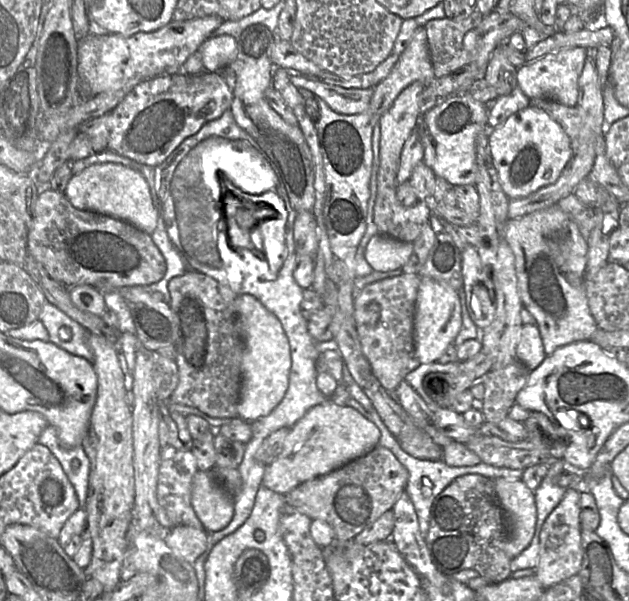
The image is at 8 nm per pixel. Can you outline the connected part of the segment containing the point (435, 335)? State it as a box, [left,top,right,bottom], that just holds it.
[413,277,462,364]

